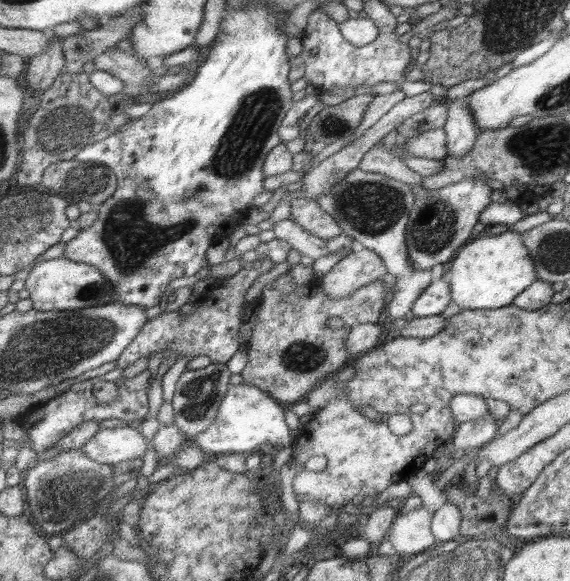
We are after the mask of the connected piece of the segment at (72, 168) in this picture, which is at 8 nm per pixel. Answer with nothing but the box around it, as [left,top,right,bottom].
[40,157,117,205]

